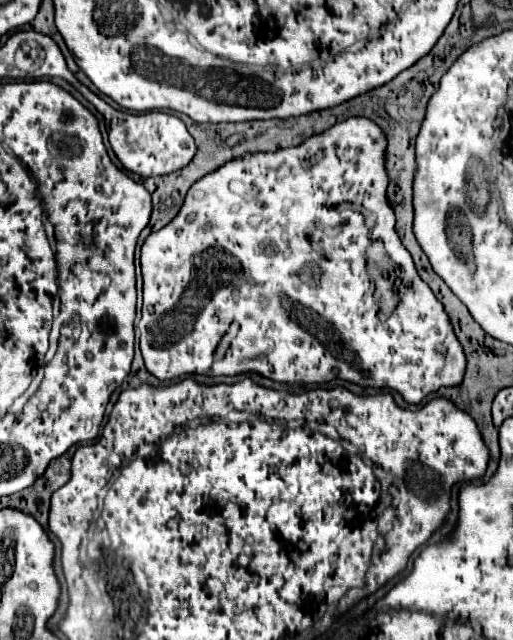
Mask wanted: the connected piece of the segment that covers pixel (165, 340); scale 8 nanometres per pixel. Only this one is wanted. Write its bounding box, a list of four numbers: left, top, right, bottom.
[139,116,467,404]

